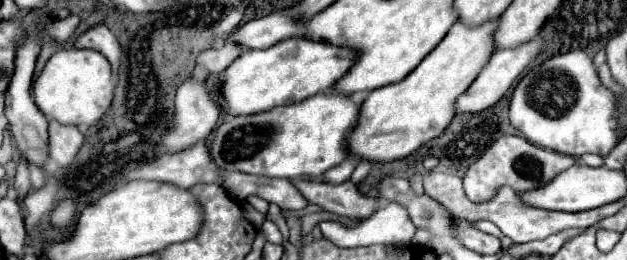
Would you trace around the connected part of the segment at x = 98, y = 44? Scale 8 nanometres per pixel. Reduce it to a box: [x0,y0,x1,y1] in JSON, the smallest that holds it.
[75,24,121,72]

